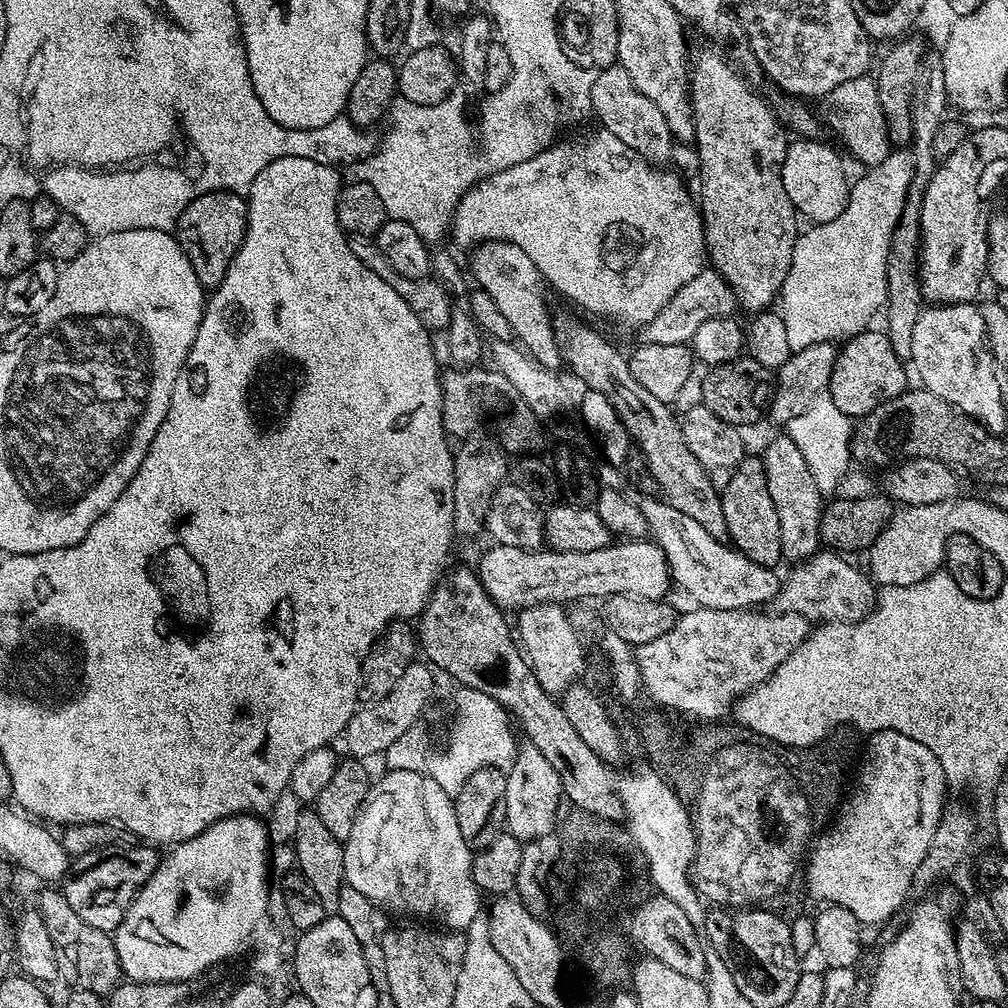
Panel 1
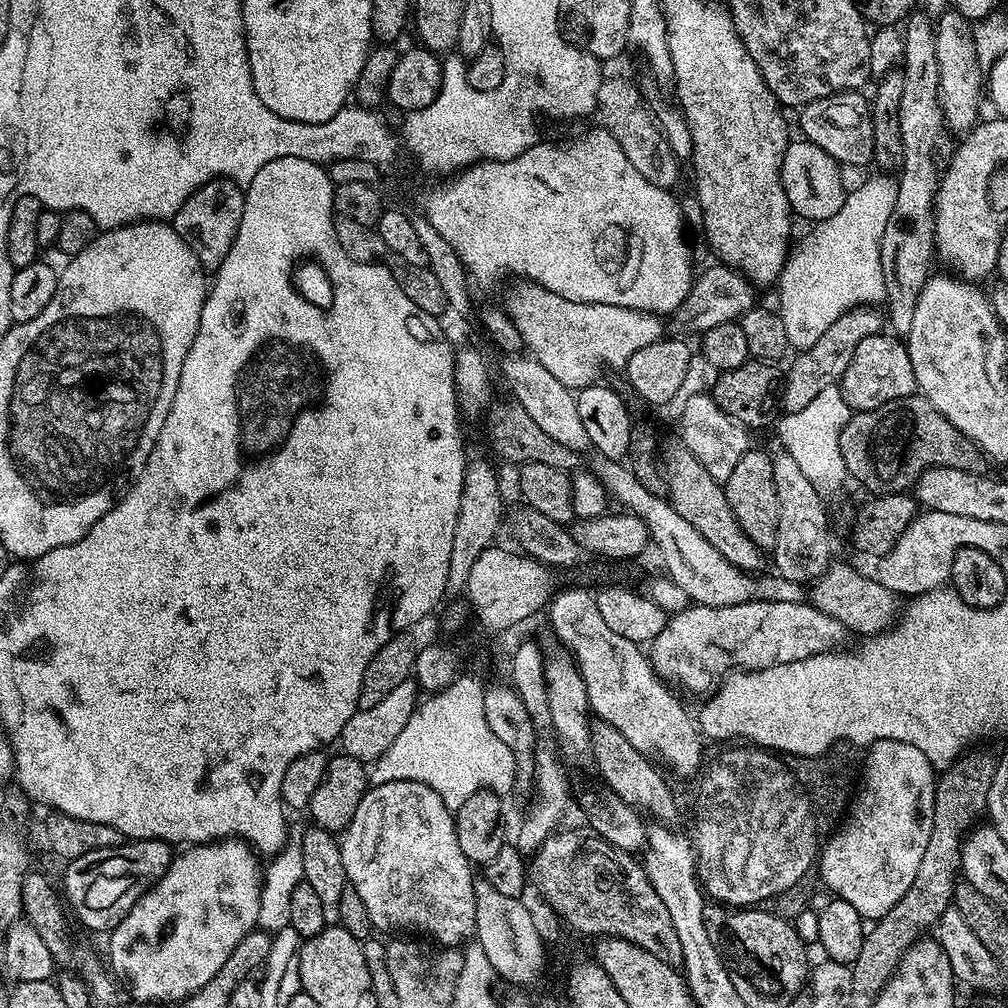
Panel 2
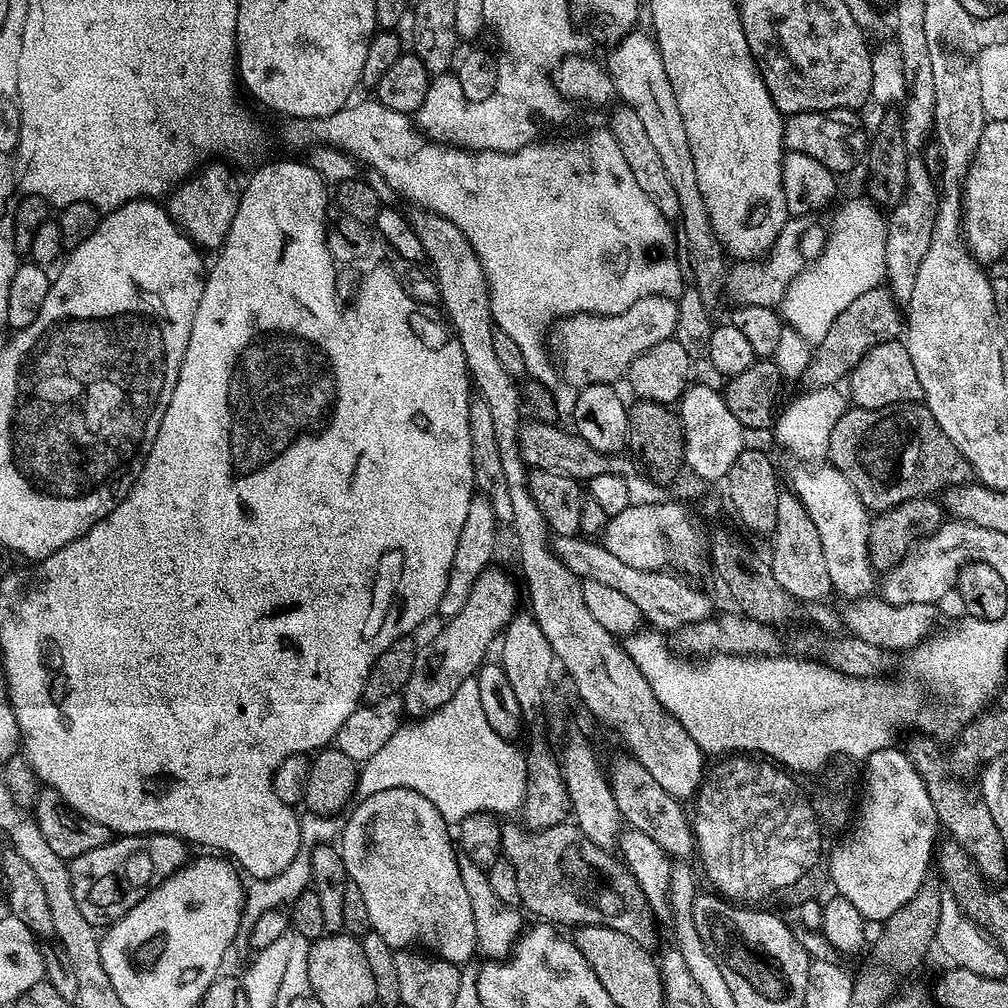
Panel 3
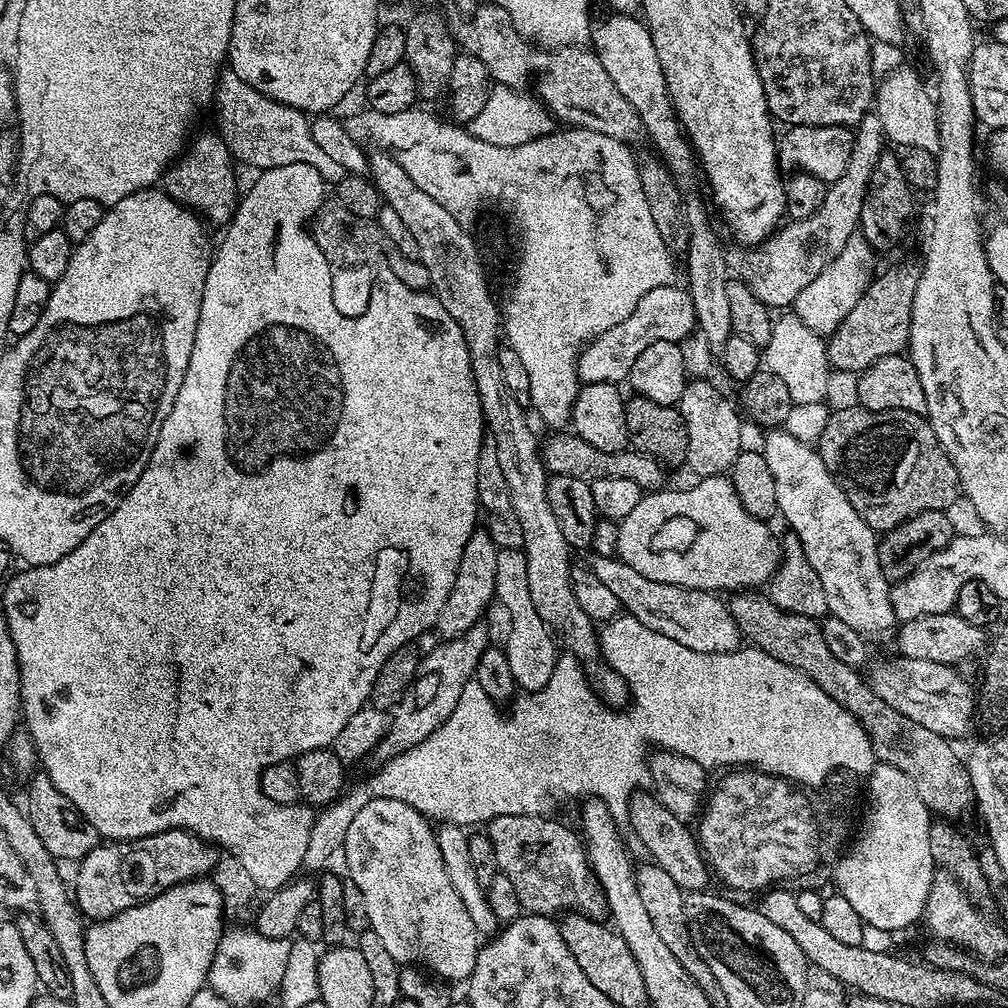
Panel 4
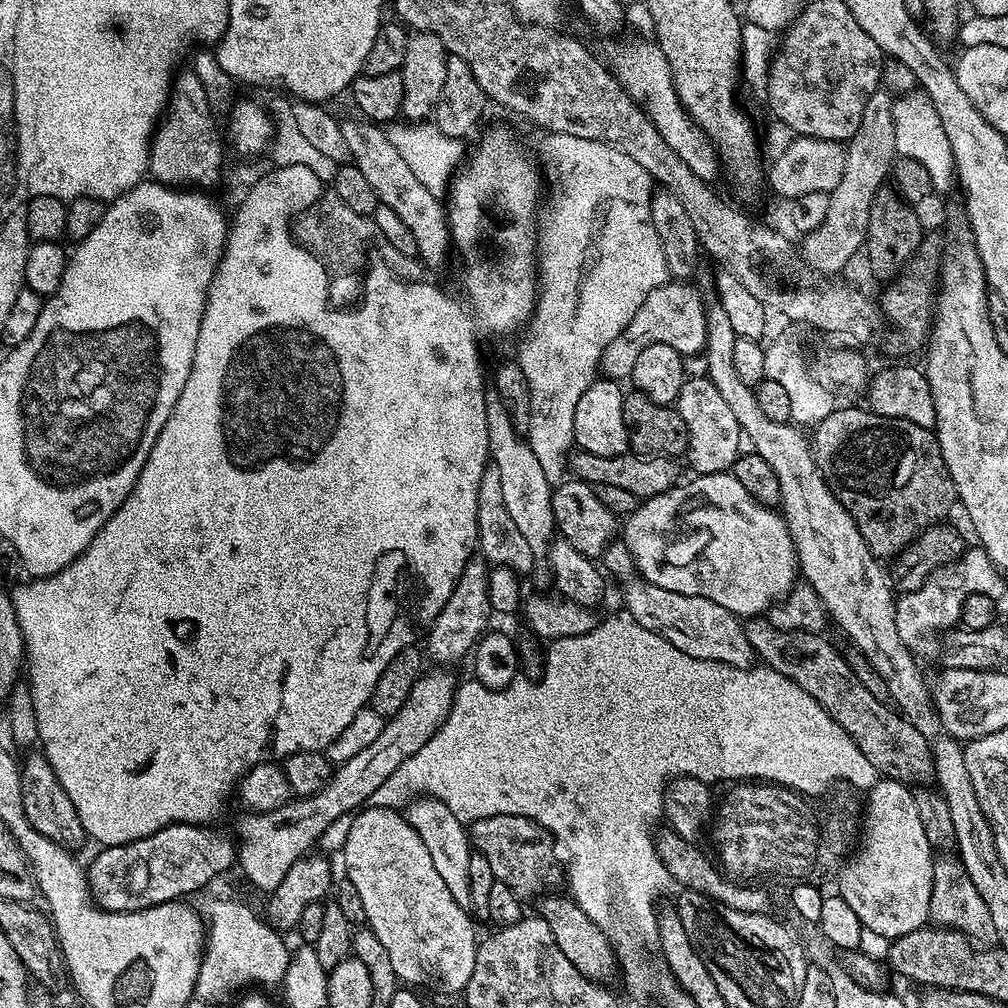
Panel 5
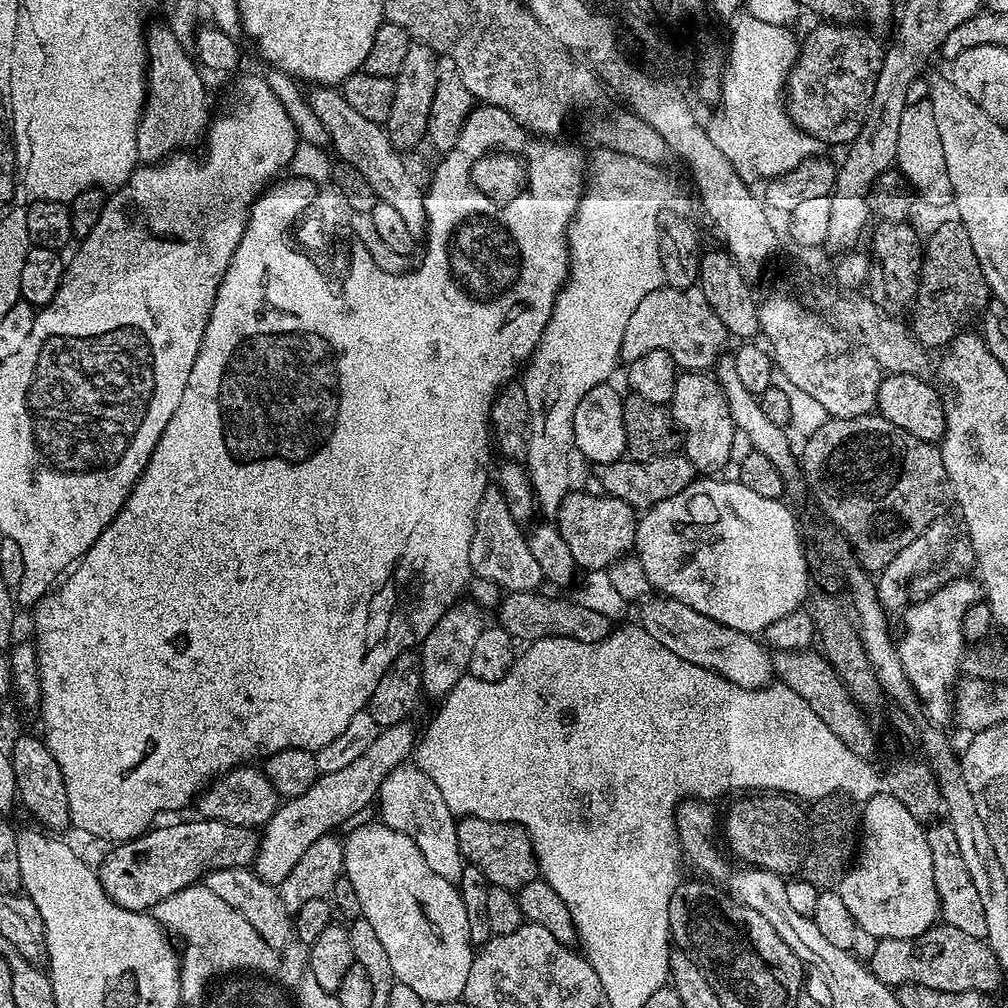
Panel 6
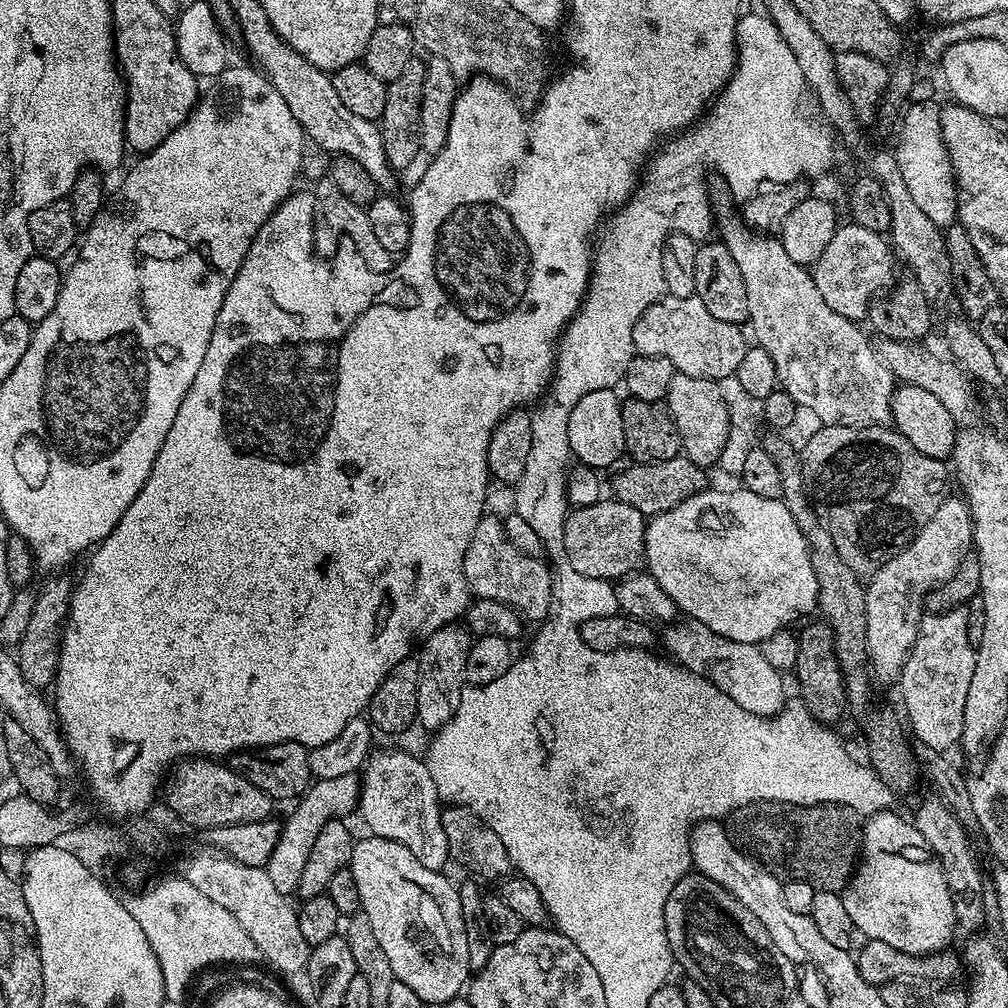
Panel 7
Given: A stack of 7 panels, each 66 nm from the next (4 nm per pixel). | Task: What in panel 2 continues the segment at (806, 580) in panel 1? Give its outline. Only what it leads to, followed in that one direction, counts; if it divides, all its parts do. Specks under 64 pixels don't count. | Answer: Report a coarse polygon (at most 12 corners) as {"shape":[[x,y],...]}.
{"shape":[[833,563],[810,603],[871,638],[893,627],[898,600],[879,580]]}

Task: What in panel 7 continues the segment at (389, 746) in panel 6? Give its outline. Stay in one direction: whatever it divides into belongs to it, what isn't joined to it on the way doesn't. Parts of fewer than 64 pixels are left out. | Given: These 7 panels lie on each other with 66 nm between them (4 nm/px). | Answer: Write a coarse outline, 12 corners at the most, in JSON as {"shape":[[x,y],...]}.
{"shape":[[357,773],[316,780],[283,821],[266,865],[295,893],[318,830],[355,813]]}

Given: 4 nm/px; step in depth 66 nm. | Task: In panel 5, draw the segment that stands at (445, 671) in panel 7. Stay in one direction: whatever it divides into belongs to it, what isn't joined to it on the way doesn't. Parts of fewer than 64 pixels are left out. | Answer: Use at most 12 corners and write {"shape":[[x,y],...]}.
{"shape":[[473,558],[426,633],[437,665],[469,655],[493,615]]}

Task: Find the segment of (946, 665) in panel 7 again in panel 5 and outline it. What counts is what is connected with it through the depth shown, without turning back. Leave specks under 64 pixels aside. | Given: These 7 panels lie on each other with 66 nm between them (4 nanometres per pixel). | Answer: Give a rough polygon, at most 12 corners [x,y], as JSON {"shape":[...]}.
{"shape":[[979,546],[937,567],[896,602],[906,645],[960,624],[971,592],[1000,571]]}

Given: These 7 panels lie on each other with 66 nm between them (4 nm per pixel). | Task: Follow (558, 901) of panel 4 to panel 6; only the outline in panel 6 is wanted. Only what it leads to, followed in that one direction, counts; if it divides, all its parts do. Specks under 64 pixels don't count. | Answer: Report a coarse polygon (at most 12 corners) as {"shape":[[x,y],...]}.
{"shape":[[457,819],[458,850],[489,885],[537,879],[517,824]]}

